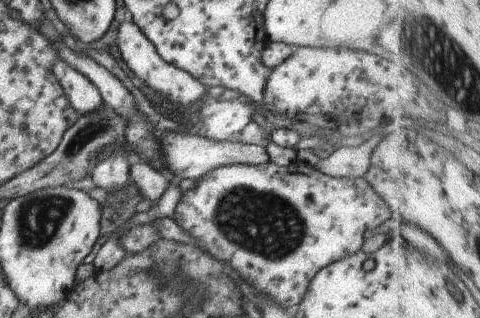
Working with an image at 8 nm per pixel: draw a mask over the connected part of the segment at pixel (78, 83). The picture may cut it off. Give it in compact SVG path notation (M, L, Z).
M63 59L55 61L52 73L61 85L69 106L79 116L94 113L103 106L103 99L94 84Z

